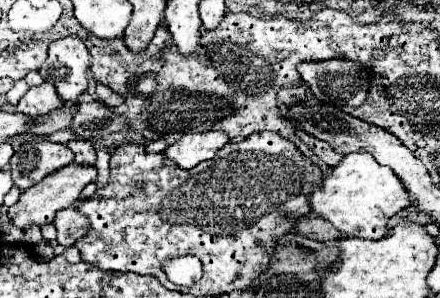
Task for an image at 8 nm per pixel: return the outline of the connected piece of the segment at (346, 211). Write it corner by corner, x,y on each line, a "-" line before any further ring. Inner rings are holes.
350,153
332,169
332,175
324,177
320,187
314,187
310,203
316,217
328,219
344,235
382,239
388,233
388,219
410,207
414,197
402,187
396,173
390,167
382,167
370,153

